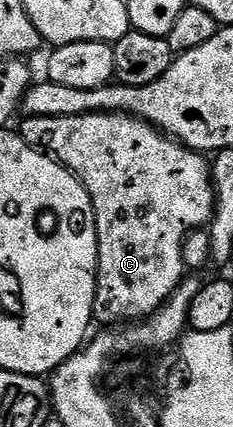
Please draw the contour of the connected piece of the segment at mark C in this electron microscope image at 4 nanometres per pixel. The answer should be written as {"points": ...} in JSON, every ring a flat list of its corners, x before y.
{"points":[[90,112,84,116,62,116,61,118,37,118,26,117,24,124,17,128,23,141,29,146,40,148,52,155,60,164,69,169,77,179,85,186,89,198,93,202,93,214,97,226,97,250,99,251,99,269,95,279,95,297,93,298,93,320,96,325,103,326,130,326,141,320,148,320,159,307,169,299,179,288,185,279,183,267,183,242,189,232,203,230,210,225,211,218,215,214,215,182,211,179,211,164,208,157,202,152,195,152,191,148,179,143,178,140,164,136,158,128,147,124,135,116,129,116,121,112]]}

